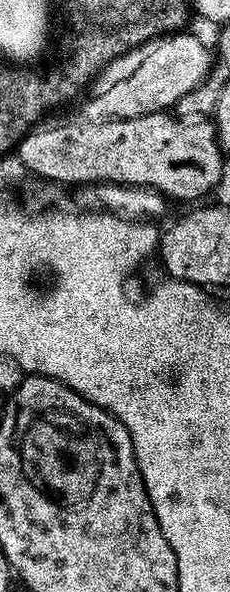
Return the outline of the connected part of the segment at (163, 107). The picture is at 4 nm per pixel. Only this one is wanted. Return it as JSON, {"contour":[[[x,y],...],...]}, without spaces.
{"contour":[[[175,32],[152,38],[141,46],[117,57],[98,74],[93,83],[94,91],[82,106],[81,117],[86,120],[109,120],[111,118],[135,118],[145,114],[169,111],[188,92],[192,92],[205,80],[212,65],[212,50],[205,46],[194,34]]]}

